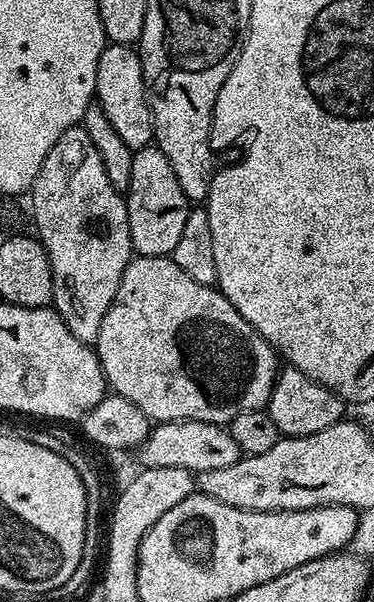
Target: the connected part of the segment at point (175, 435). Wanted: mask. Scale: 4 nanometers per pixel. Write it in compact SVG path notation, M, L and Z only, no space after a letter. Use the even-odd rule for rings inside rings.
M167 421L157 423L149 430L149 437L139 447L141 465L155 467L179 467L196 475L203 471L219 471L219 467L231 467L243 454L228 428L212 425L206 421Z

